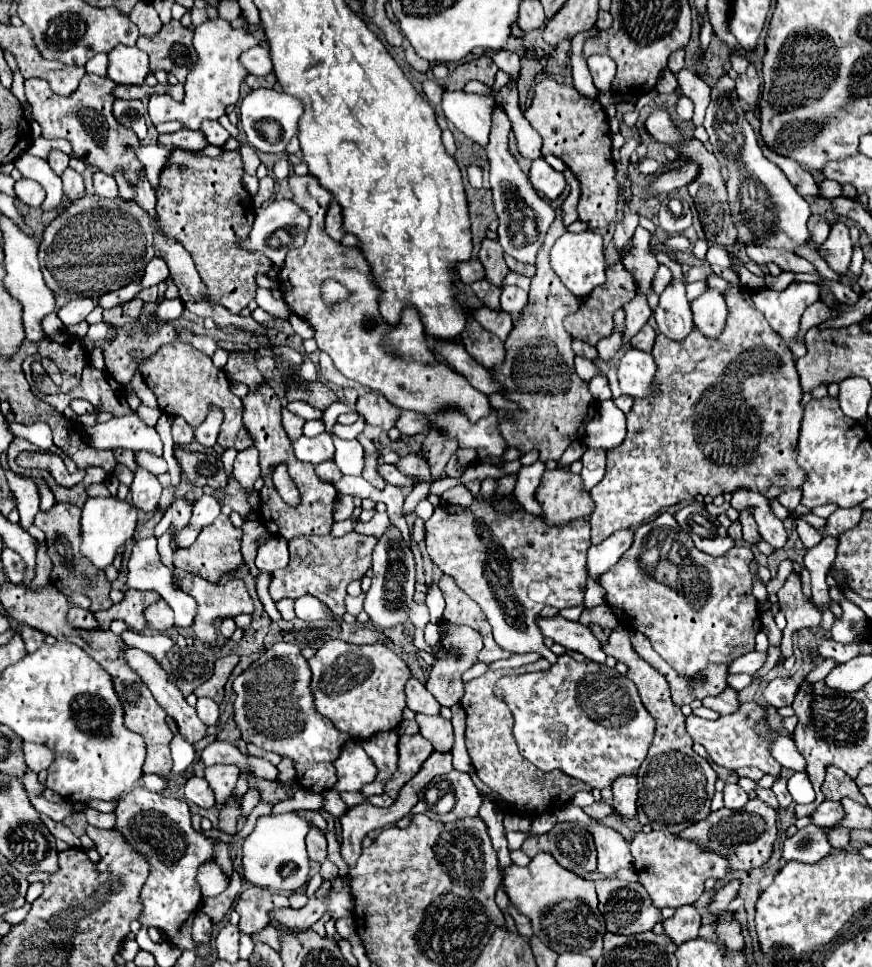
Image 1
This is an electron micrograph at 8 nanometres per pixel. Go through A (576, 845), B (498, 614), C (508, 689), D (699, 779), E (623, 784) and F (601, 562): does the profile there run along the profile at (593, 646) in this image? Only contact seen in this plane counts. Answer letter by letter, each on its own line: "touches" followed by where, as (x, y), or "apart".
A: apart
B: touches (537, 625)
C: touches (596, 662)
D: touches (602, 650)
E: apart
F: apart

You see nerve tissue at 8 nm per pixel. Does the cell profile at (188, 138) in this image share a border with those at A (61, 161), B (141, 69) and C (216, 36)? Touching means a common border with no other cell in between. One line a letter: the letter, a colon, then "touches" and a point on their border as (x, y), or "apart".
A: apart
B: apart
C: touches (191, 129)

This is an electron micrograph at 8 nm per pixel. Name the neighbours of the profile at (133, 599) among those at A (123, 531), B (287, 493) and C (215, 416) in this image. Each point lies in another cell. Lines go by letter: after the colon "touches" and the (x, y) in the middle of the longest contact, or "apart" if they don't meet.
A: apart
B: apart
C: apart

